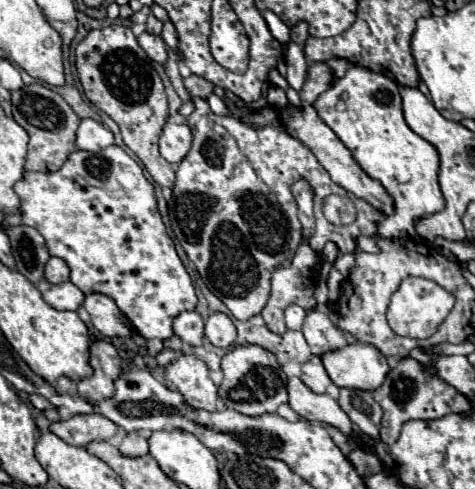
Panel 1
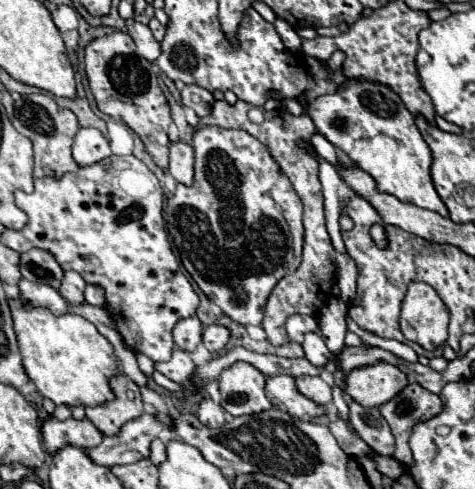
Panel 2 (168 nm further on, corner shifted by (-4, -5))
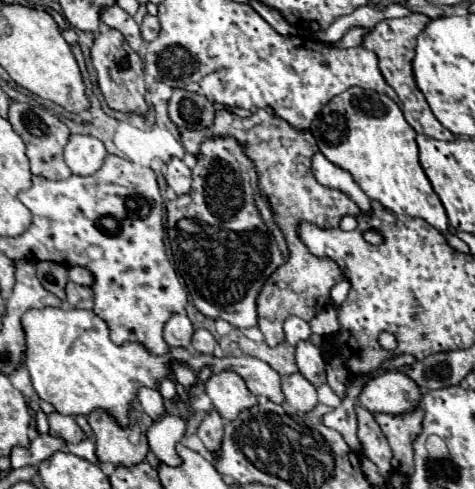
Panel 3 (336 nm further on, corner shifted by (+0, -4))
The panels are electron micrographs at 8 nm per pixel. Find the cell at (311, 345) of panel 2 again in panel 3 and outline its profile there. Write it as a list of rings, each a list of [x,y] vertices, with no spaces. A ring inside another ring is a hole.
[[[300,341],[296,345],[296,365],[314,387],[326,383],[326,359],[312,341]]]

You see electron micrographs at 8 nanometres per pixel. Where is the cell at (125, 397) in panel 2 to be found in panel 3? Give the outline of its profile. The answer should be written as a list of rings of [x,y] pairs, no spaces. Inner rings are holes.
[[[140,405],[132,409],[132,423],[122,429],[104,411],[94,411],[88,415],[88,423],[96,437],[96,457],[98,463],[112,463],[118,467],[134,467],[146,459],[148,441],[146,441],[146,425],[140,419]]]

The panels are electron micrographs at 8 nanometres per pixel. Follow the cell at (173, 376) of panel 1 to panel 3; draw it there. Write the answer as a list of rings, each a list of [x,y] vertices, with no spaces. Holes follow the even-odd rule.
[[[214,409],[206,415],[206,419],[198,427],[200,441],[214,457],[220,455],[220,445],[222,445],[222,435],[224,435],[222,429],[224,429],[224,419]]]

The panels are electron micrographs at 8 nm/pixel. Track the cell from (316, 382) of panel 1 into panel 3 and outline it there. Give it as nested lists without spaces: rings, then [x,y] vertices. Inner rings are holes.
[[[294,373],[282,381],[282,393],[286,403],[296,411],[310,411],[318,403],[316,387],[308,383],[300,373]]]

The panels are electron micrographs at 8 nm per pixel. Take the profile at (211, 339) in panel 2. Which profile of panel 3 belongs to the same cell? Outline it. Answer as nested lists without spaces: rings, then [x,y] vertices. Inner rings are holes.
[[[196,329],[194,331],[194,337],[192,337],[192,347],[198,353],[212,355],[214,349],[216,349],[216,339],[214,339],[214,335],[208,329]]]

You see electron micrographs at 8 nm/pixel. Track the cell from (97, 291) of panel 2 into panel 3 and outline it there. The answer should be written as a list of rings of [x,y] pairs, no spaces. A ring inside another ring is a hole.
[[[70,267],[68,271],[70,271],[70,281],[74,281],[78,285],[86,285],[86,287],[92,285],[92,273],[88,269],[84,269],[84,267]]]

